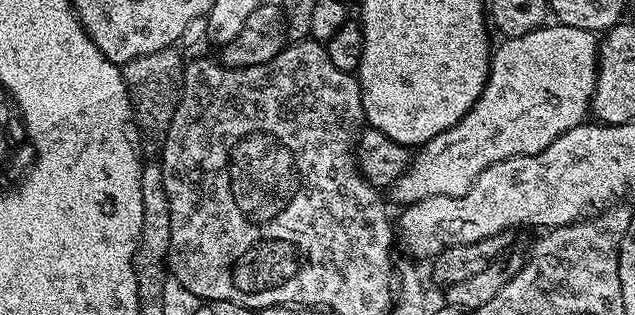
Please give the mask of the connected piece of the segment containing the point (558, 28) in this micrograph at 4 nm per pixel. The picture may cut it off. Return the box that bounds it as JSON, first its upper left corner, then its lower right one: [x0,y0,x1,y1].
[388,23,599,207]

